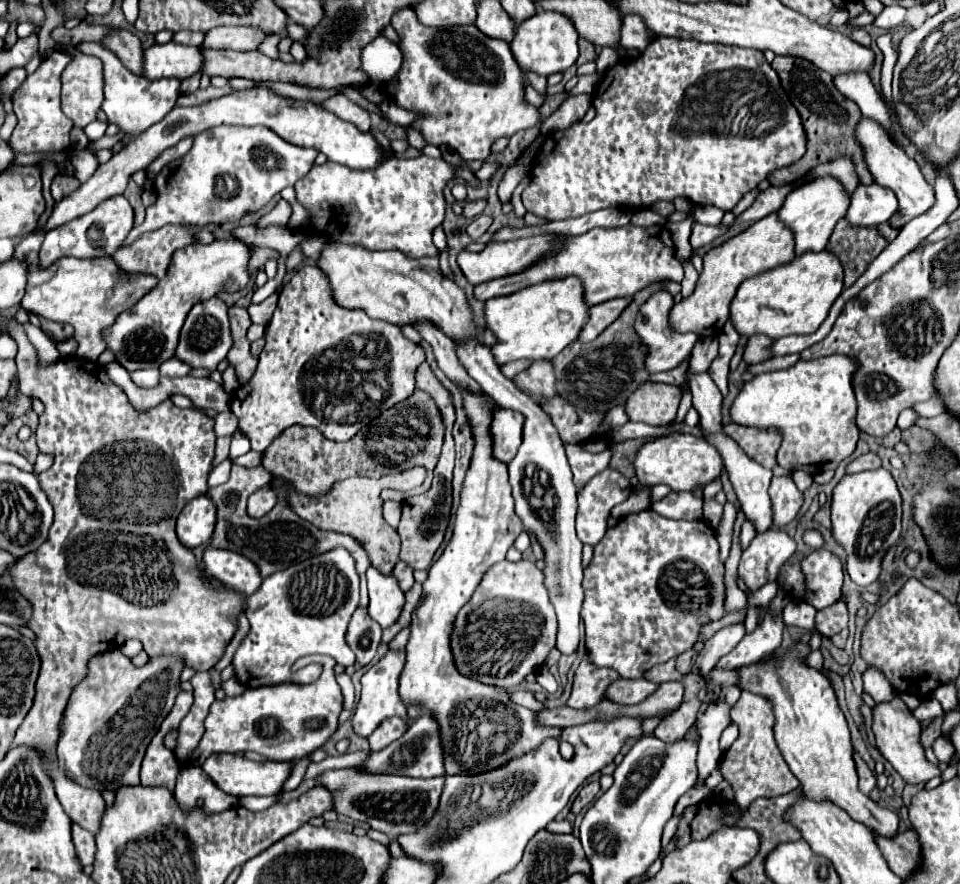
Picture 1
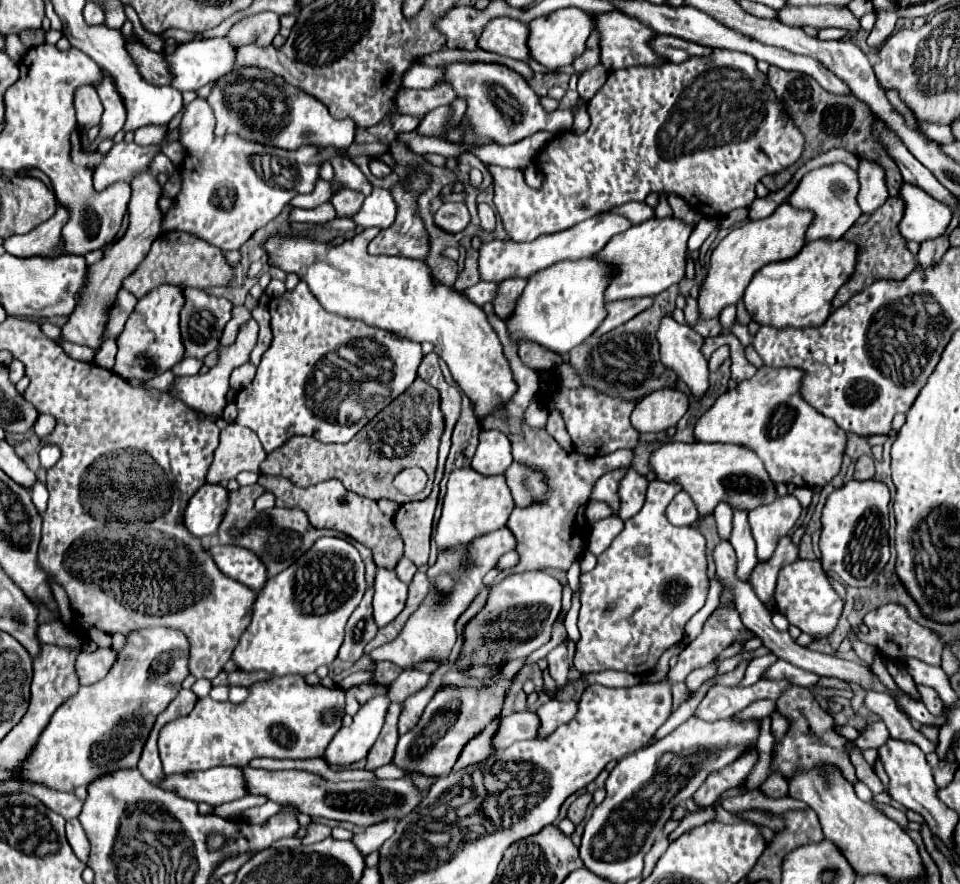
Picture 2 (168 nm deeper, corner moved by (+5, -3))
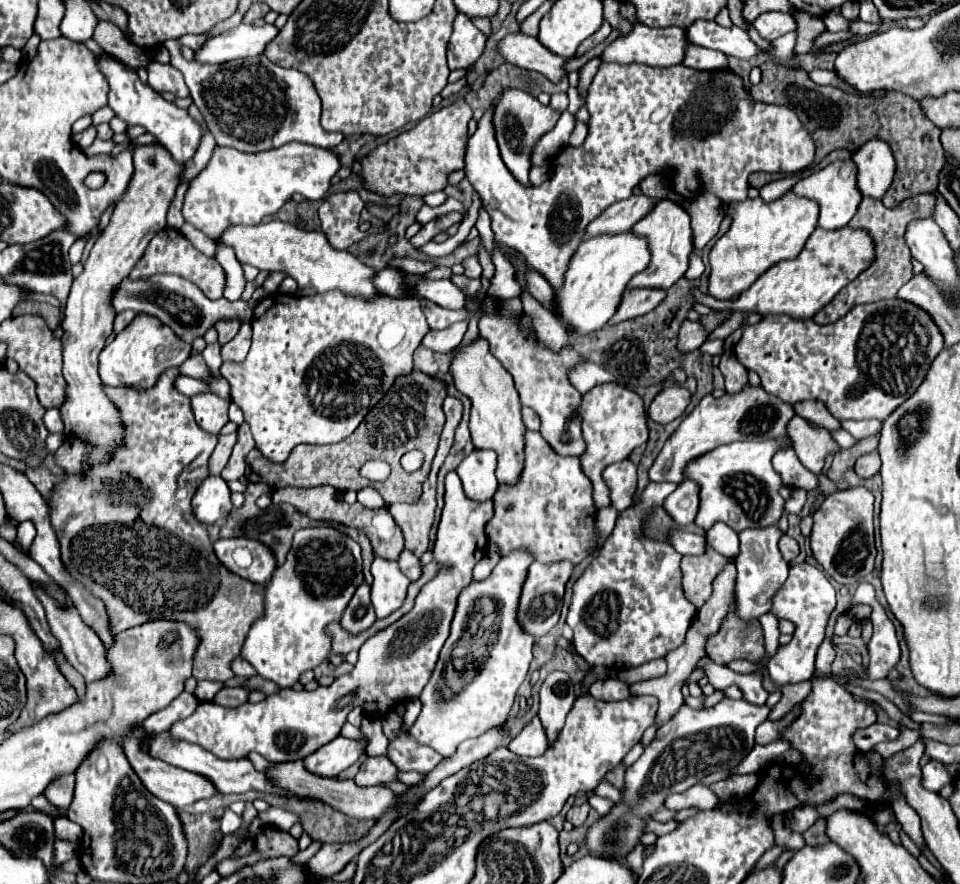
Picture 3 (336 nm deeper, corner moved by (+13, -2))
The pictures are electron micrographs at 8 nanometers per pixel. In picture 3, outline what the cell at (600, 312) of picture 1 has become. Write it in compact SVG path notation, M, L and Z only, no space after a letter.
M632 289L632 291L626 291L622 295L618 311L610 319L610 325L622 323L630 317L646 315L648 311L652 311L664 299L664 295L666 295L666 291L662 291L662 289Z

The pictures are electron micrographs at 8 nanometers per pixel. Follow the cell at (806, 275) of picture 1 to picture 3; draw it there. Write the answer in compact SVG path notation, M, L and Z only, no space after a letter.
M816 227L814 233L808 237L802 253L792 261L780 261L770 267L760 279L752 283L738 299L718 300L710 295L704 295L697 288L692 294L697 302L713 310L732 309L742 313L758 313L766 315L788 315L792 319L812 319L824 305L828 305L834 295L854 281L870 263L874 261L874 245L866 231L842 227L836 231L826 231Z

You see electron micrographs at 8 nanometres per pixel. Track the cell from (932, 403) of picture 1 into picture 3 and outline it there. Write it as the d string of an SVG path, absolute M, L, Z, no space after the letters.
M870 419L870 421L842 421L842 427L854 435L856 439L866 439L866 437L874 437L880 433L882 429L882 421L880 419Z

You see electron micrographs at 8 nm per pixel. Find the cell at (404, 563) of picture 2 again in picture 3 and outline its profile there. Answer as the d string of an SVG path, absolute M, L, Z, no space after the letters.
M402 551L400 553L400 559L398 559L398 565L402 569L402 573L410 579L410 581L416 581L422 573L422 567L420 567L420 559L416 555L412 555L410 551Z

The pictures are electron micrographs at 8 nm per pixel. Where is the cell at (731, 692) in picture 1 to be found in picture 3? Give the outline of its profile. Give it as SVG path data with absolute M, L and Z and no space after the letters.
M782 535L782 539L780 539L780 553L782 553L782 557L786 561L792 561L798 555L798 543L792 537Z

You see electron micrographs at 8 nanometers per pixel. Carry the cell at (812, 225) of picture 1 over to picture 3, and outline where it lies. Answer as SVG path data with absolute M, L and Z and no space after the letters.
M834 161L828 167L814 171L808 177L802 177L790 191L798 197L812 199L820 205L818 227L822 227L822 229L842 229L854 217L858 203L862 201L862 195L858 195L858 187L854 187L854 175L856 175L854 161Z

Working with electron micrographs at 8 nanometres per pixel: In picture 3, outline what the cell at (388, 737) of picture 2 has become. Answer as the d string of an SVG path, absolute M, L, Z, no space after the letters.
M386 755L366 757L354 781L358 785L380 785L386 781L396 781L396 767Z

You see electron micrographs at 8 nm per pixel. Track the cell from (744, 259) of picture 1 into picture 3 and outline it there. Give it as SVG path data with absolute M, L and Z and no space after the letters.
M786 193L784 197L772 203L762 203L762 199L756 197L730 205L730 215L732 215L732 225L728 233L724 233L716 241L716 245L708 255L710 261L708 295L716 299L732 299L740 295L766 269L770 269L770 265L798 257L806 239L816 229L818 203L796 197L794 193Z

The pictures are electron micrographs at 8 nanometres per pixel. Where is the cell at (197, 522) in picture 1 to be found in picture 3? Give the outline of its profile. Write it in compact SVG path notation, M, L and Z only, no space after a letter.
M208 477L192 497L192 511L200 523L212 525L232 511L230 489L222 477Z

